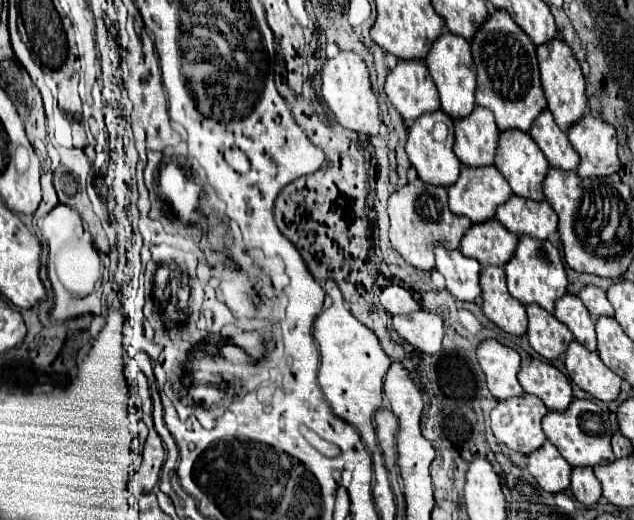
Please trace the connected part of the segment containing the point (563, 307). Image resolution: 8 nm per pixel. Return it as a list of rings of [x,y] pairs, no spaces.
[[[564,295],[560,301],[556,301],[554,315],[574,333],[574,339],[578,343],[582,343],[590,351],[596,351],[594,319],[576,295]]]

